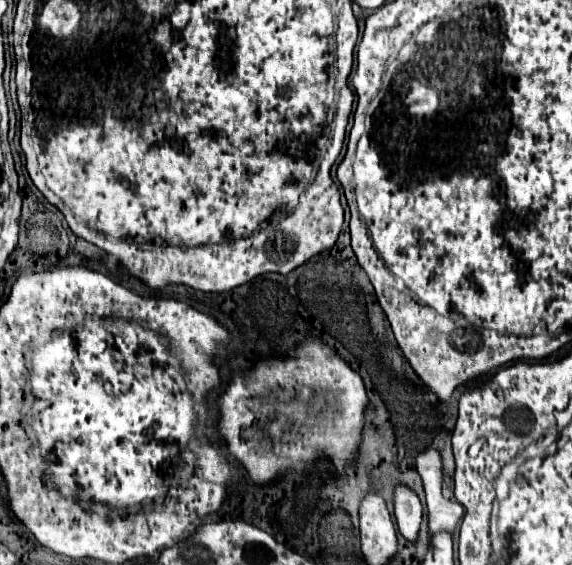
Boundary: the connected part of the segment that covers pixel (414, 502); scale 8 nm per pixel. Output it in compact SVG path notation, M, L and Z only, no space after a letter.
M396 486L394 508L396 508L394 512L396 512L396 522L398 522L400 534L408 542L414 544L418 540L418 532L420 532L420 524L422 524L422 504L420 504L418 496L404 486Z

